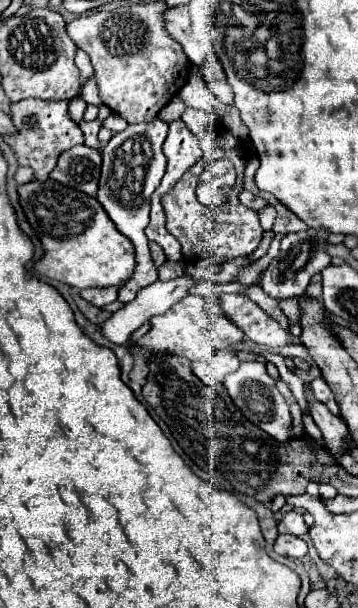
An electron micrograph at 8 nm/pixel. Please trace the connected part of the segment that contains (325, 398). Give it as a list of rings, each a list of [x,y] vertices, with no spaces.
[[[323,377],[311,381],[311,389],[313,389],[315,397],[317,397],[321,403],[325,403],[325,405],[329,407],[329,411],[331,411],[335,416],[340,416],[339,406],[335,401],[333,393],[331,393],[331,389],[329,389],[329,385],[323,381]]]

